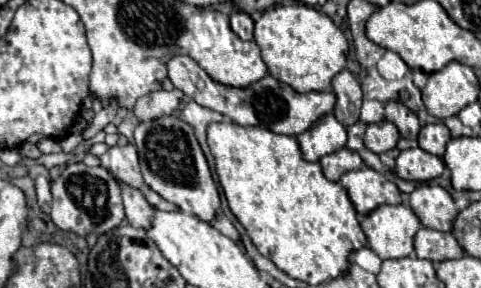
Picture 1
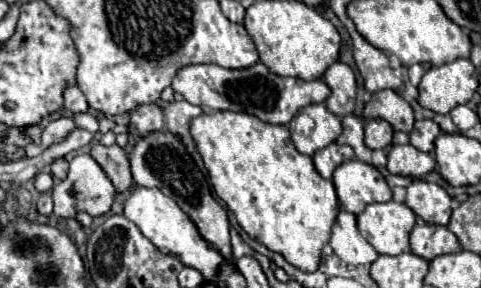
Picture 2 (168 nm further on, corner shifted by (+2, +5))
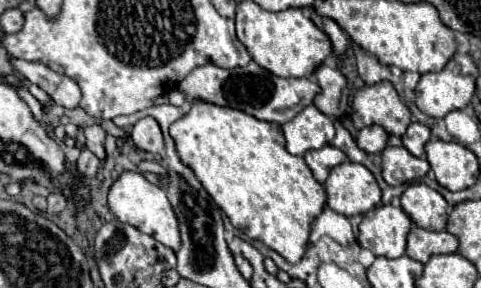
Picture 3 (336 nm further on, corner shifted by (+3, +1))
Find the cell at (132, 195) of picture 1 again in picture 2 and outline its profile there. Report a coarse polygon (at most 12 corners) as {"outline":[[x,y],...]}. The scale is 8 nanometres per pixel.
{"outline":[[94,144],[90,156],[118,192],[130,188],[126,150]]}

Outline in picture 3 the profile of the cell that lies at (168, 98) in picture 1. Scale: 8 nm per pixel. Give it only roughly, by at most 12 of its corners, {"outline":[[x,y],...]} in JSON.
{"outline":[[141,118],[131,138],[147,152],[163,150],[163,134],[155,118]]}

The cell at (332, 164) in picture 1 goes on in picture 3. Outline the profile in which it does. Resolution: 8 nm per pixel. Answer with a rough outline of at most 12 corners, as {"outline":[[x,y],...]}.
{"outline":[[329,146],[309,150],[307,166],[321,184],[331,168],[347,160],[345,152]]}

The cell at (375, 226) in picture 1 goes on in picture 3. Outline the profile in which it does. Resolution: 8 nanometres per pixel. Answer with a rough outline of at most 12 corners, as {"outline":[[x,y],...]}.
{"outline":[[391,204],[359,224],[359,246],[375,256],[405,254],[411,218]]}

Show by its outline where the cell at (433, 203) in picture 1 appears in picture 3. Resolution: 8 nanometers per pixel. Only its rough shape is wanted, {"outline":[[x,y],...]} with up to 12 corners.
{"outline":[[423,182],[401,196],[409,218],[429,230],[445,230],[447,202]]}

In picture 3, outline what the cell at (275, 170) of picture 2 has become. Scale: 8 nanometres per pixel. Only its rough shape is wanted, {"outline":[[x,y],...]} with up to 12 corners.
{"outline":[[193,102],[171,136],[231,224],[301,262],[325,188],[279,124]]}

